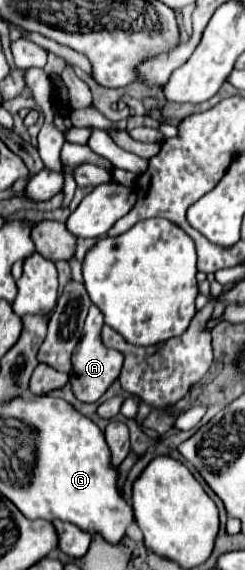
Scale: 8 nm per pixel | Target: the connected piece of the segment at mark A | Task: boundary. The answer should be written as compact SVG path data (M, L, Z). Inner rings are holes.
M92 304L88 310L84 330L82 330L82 338L74 350L74 362L72 362L72 370L70 370L72 392L80 402L86 402L86 404L98 402L104 396L104 392L110 388L110 384L120 376L120 368L122 368L122 360L124 360L118 350L106 348L102 344L102 336L100 336L102 326L104 326L102 312Z

